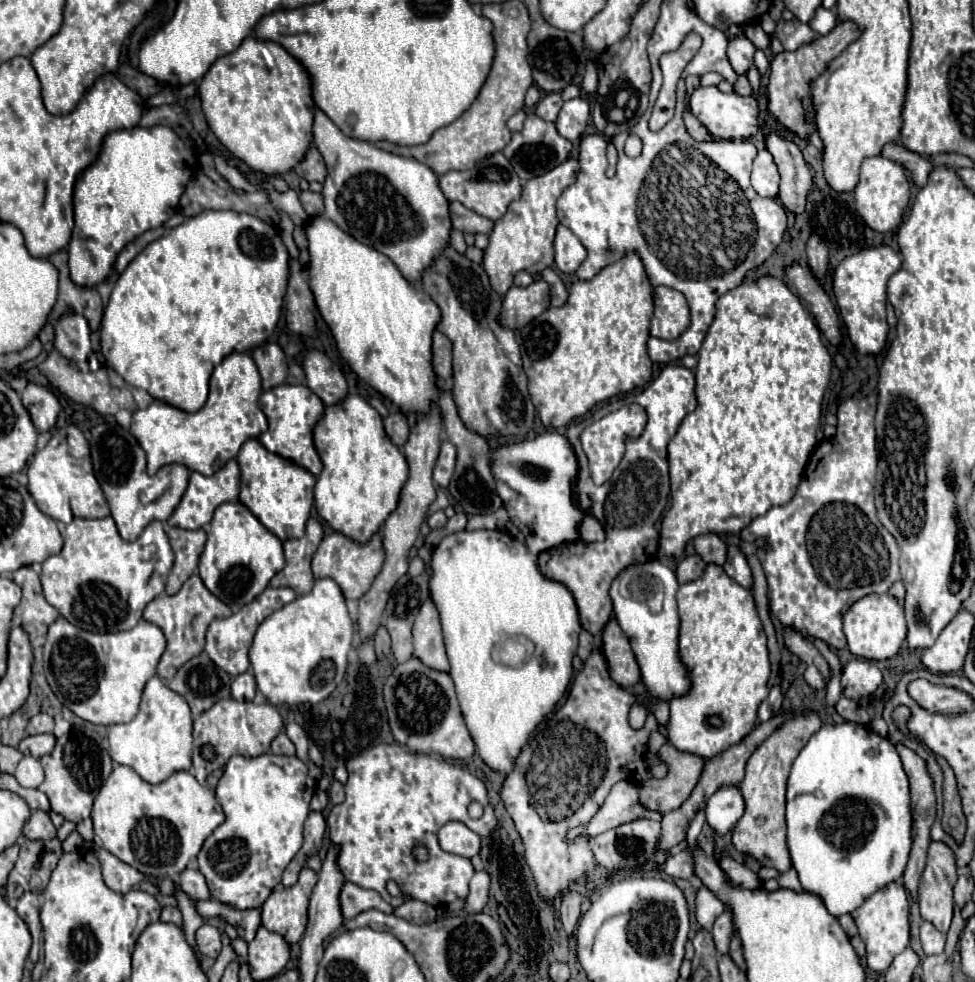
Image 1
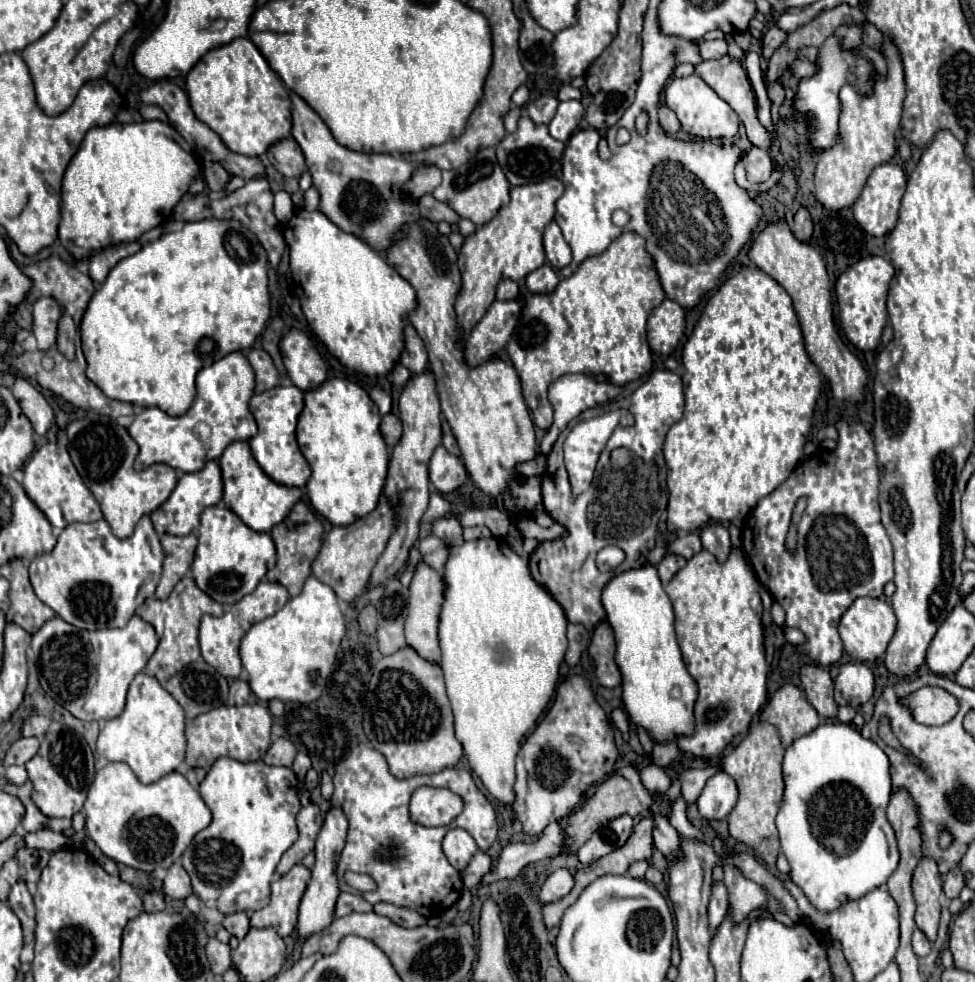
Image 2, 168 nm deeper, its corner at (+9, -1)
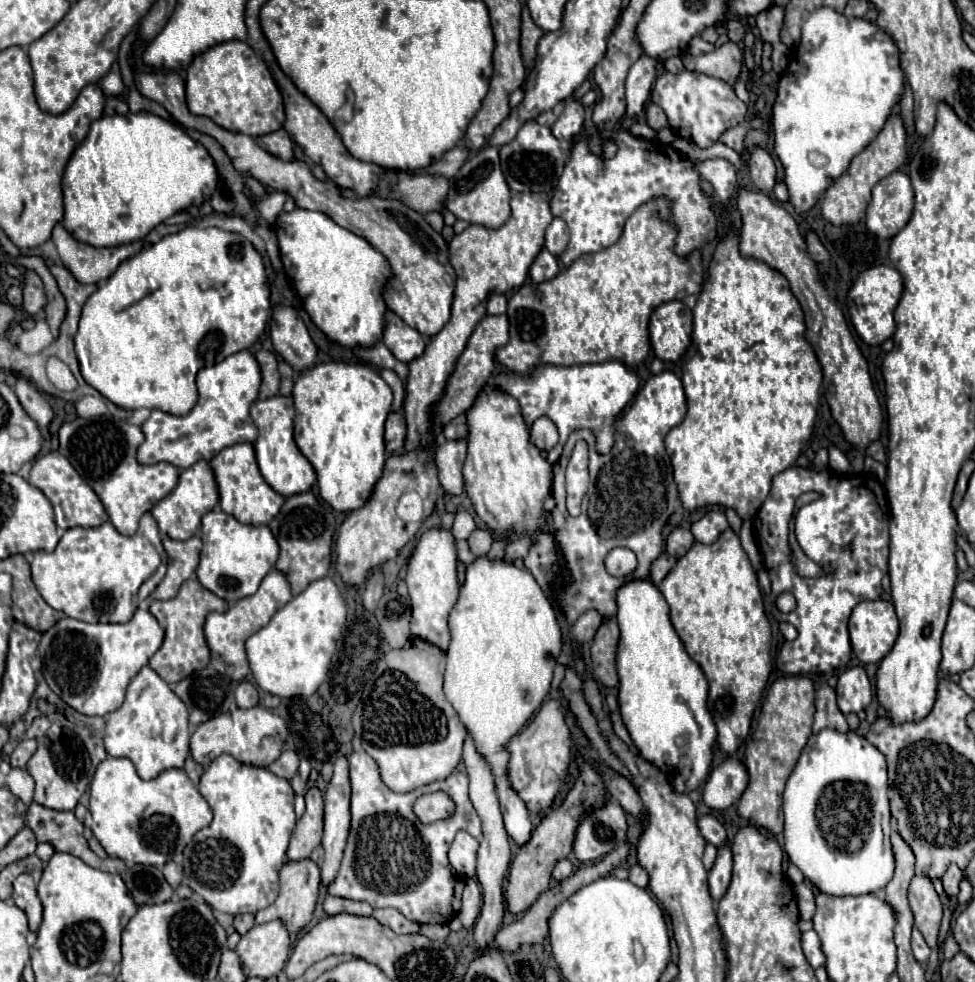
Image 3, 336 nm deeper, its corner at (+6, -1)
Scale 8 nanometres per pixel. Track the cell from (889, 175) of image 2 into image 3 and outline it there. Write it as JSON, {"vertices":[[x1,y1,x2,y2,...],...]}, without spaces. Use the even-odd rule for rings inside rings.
{"vertices":[[894,171,884,177,872,191,872,201,866,207,866,227,878,237,894,237,910,219,914,193,910,177]]}

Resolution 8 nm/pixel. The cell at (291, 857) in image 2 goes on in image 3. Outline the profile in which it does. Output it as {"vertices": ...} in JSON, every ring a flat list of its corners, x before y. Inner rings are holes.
{"vertices":[[310,787,306,793,306,811,298,819,298,825,290,839,290,847,286,853,288,861,302,861,310,857,310,853,320,845,322,821,324,821,322,795,316,787]]}

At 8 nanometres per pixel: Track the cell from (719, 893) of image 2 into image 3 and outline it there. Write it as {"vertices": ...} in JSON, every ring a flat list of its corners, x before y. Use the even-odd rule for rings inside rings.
{"vertices":[[726,845,718,849,718,859,710,871,710,895,714,901,720,901,720,897,724,897,730,879,732,879,732,853,730,845]]}

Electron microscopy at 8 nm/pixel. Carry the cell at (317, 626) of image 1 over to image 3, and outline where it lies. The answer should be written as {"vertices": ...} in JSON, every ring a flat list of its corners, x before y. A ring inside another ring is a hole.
{"vertices":[[322,577,318,581,312,581,300,595,296,595,290,603,286,603,266,627,262,627,258,633,248,637,246,641,246,653,248,663,254,675,254,681,264,693,272,693,278,697,310,697,316,693,316,689,322,685,322,681,328,675,332,653,336,651,336,643,342,637,346,625,346,605,344,599,334,585,330,577]]}

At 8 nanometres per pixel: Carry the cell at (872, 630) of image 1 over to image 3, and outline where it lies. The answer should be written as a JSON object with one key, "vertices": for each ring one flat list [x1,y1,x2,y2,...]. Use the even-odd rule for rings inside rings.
{"vertices":[[884,599,860,601,848,621,852,651,862,663,878,663,898,637,894,605]]}

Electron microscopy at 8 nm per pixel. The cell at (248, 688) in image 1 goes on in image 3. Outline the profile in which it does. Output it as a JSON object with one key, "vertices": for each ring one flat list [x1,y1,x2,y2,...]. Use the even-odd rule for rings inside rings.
{"vertices":[[242,681,238,687,236,687,236,703,238,707,242,709,248,709,248,707,254,707,258,703,258,691,254,689,254,685,250,681]]}

